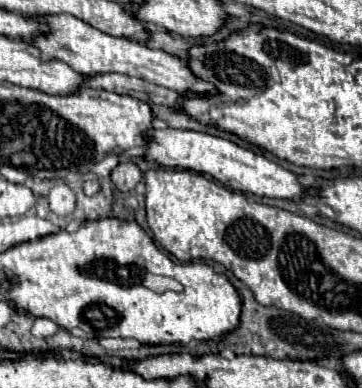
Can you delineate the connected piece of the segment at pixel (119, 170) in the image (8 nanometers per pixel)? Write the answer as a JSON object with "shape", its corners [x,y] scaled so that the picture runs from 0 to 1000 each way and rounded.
{"shape":[[[345,415],[345,420],[329,420],[312,441],[307,441],[307,466],[318,472],[318,482],[340,497],[356,497],[367,492],[367,482],[395,461],[384,430],[367,420],[367,415]]]}

